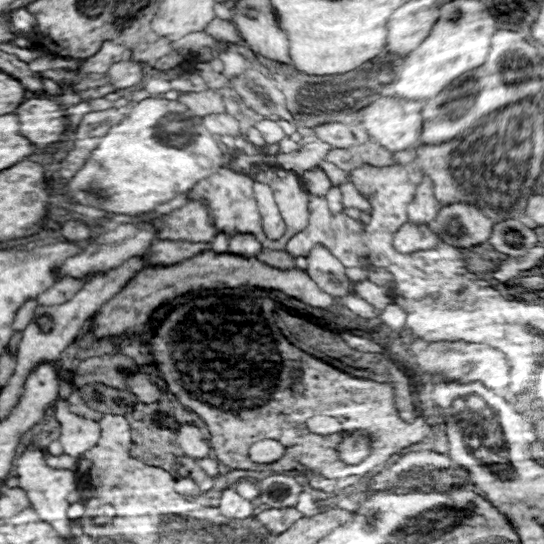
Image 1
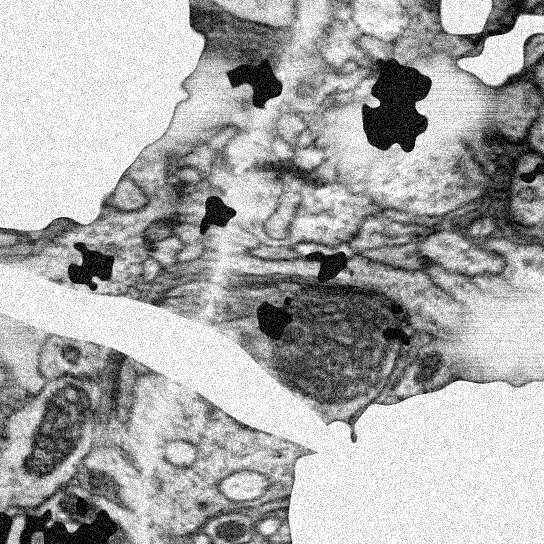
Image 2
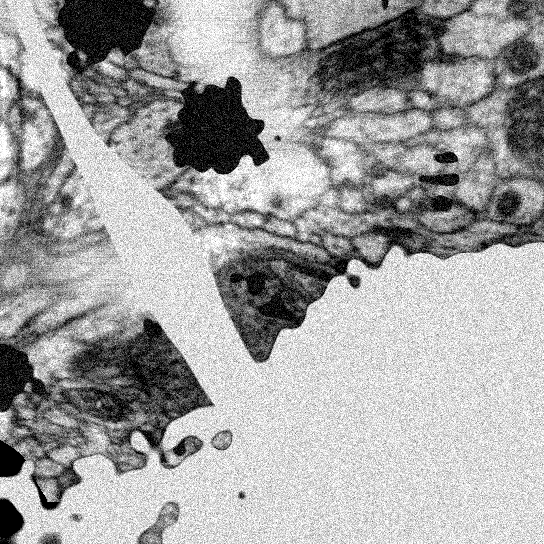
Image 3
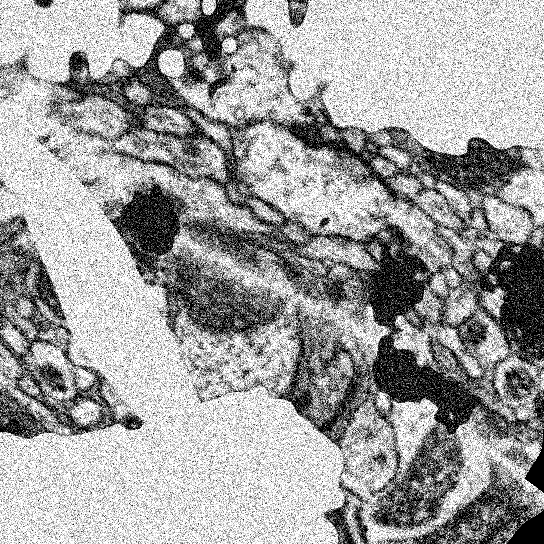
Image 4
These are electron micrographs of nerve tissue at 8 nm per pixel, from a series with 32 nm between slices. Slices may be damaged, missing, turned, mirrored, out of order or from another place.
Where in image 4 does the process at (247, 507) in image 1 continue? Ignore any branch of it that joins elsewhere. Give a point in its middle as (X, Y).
(86, 413)

